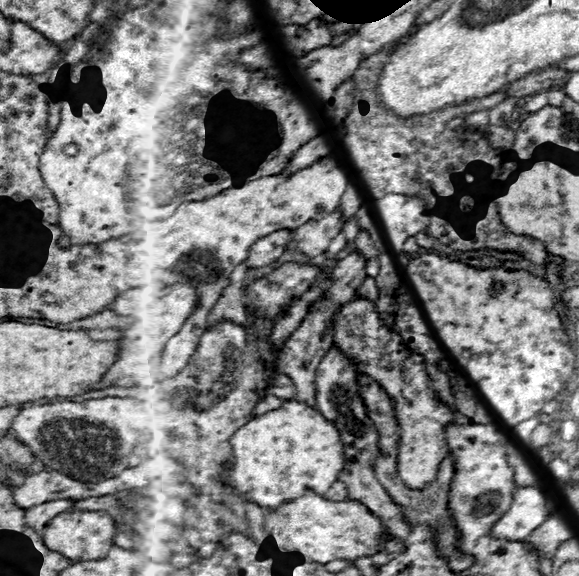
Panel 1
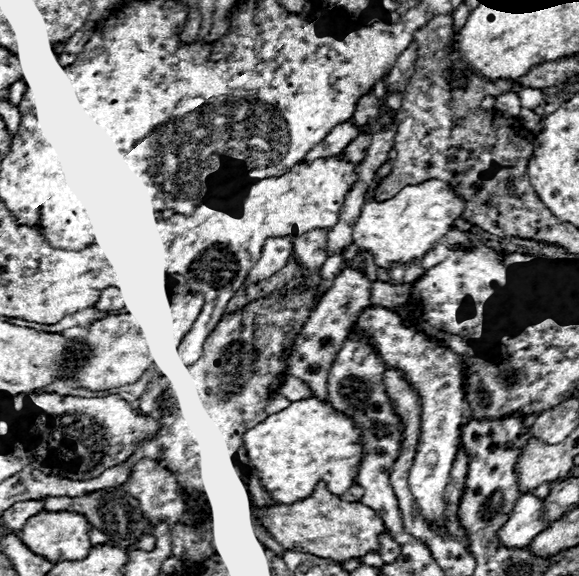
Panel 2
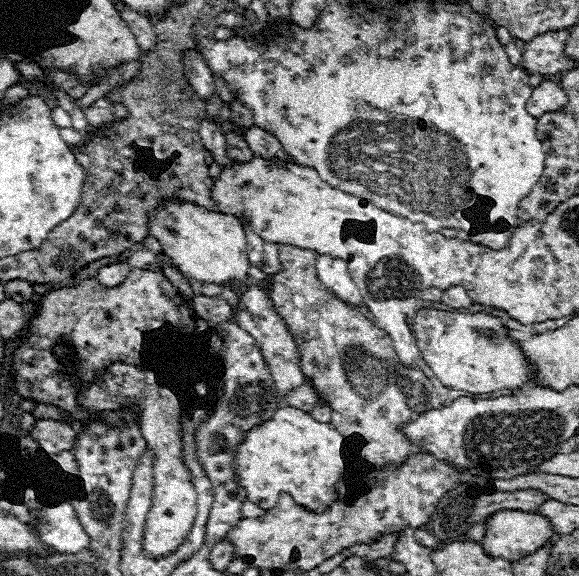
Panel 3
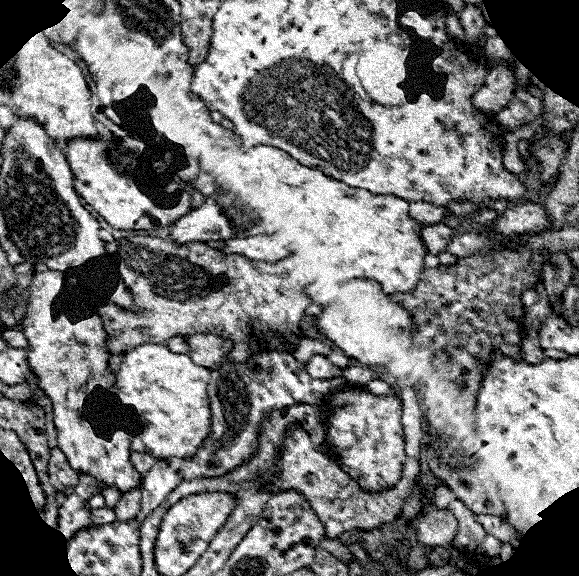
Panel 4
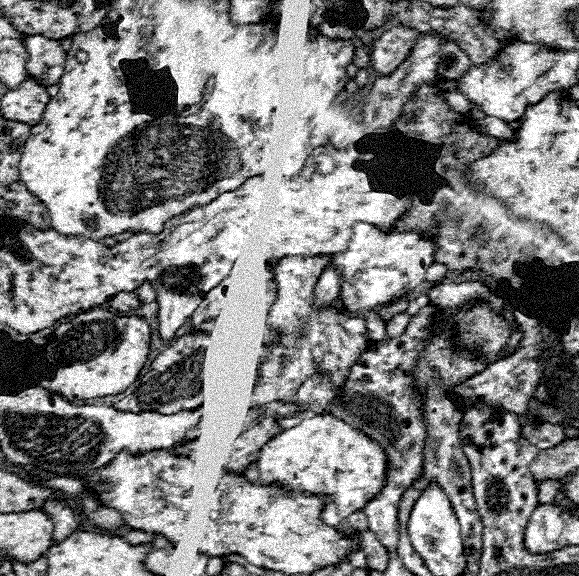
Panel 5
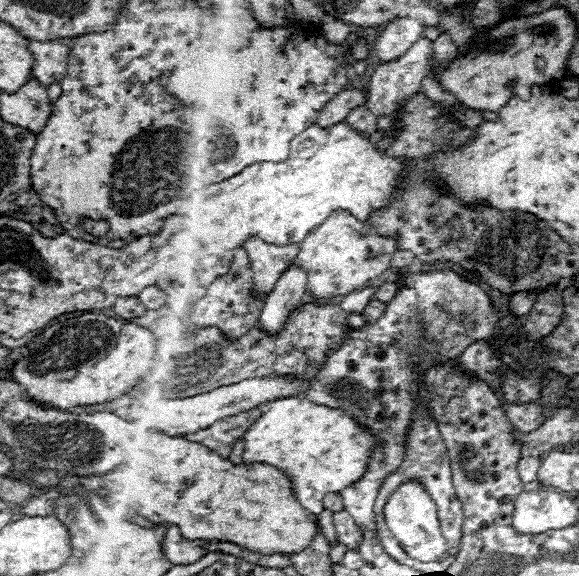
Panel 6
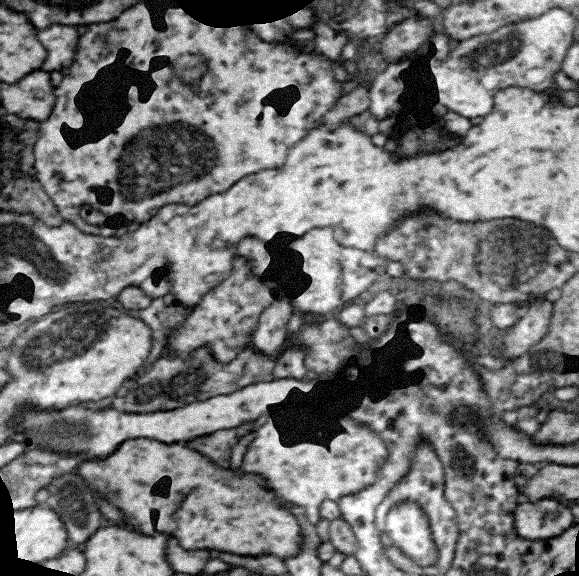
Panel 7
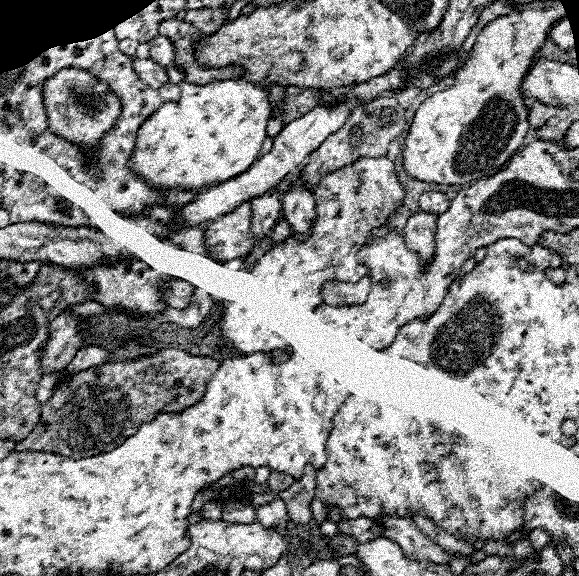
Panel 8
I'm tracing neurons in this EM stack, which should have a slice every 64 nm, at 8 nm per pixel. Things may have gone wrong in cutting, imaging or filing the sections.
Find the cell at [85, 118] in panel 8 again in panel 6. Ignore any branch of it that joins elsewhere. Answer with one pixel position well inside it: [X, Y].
[426, 459]

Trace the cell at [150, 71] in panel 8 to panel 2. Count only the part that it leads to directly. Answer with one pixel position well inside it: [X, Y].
[389, 550]

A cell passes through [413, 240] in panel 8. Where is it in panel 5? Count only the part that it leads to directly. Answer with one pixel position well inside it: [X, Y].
[148, 295]

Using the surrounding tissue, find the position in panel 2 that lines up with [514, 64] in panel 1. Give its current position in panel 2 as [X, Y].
[542, 55]

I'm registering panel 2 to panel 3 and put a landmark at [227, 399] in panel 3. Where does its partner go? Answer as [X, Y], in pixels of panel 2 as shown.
[383, 383]

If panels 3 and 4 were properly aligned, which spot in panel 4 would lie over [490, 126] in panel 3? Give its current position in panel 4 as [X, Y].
[287, 25]

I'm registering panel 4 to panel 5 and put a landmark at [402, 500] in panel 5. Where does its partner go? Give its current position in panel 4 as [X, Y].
[188, 486]

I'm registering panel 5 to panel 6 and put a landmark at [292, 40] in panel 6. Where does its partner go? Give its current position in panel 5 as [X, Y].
[268, 42]

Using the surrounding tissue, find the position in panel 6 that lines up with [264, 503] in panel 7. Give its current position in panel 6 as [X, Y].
[266, 494]

